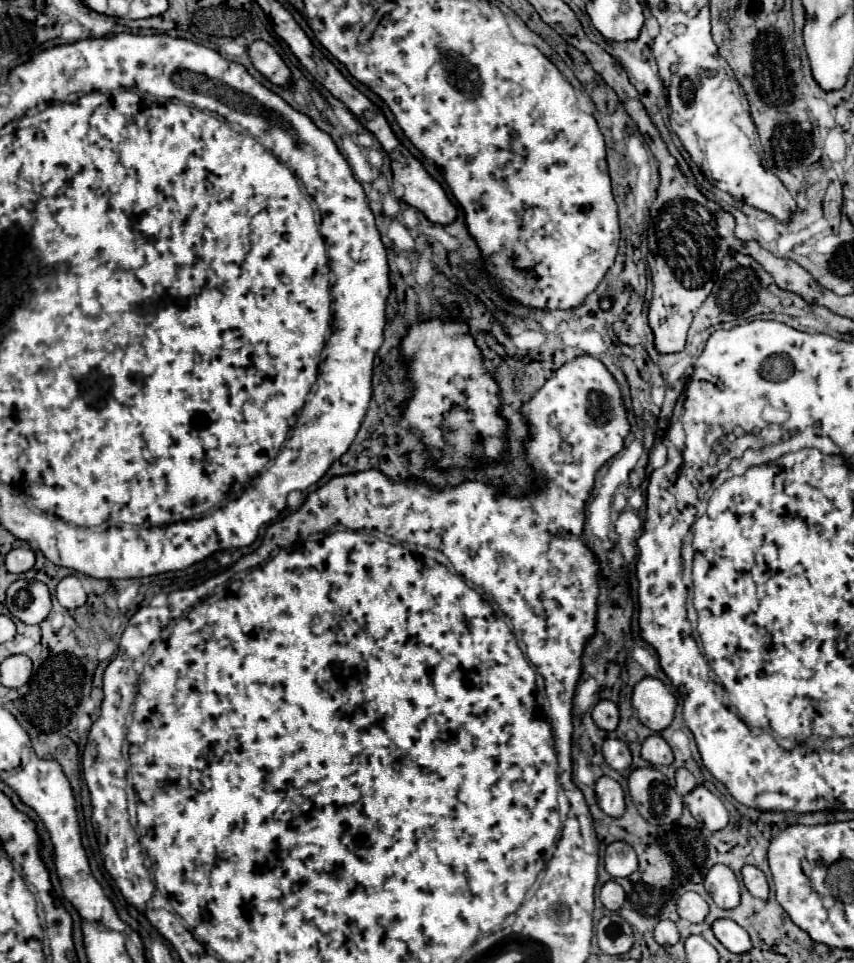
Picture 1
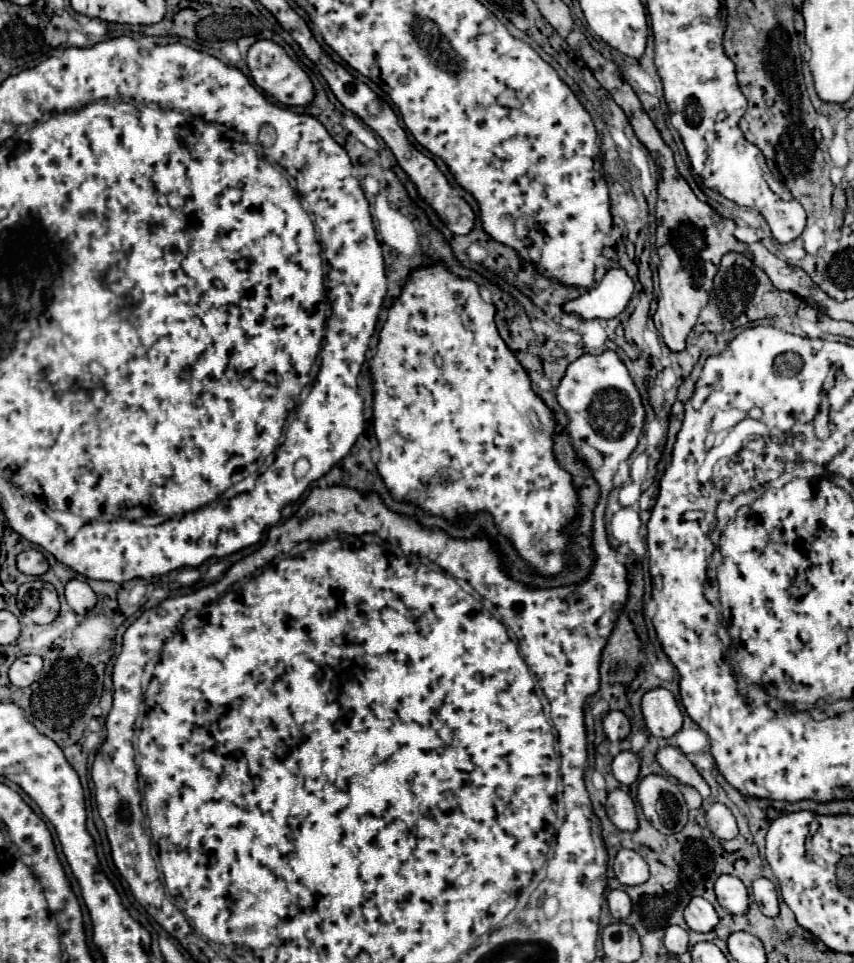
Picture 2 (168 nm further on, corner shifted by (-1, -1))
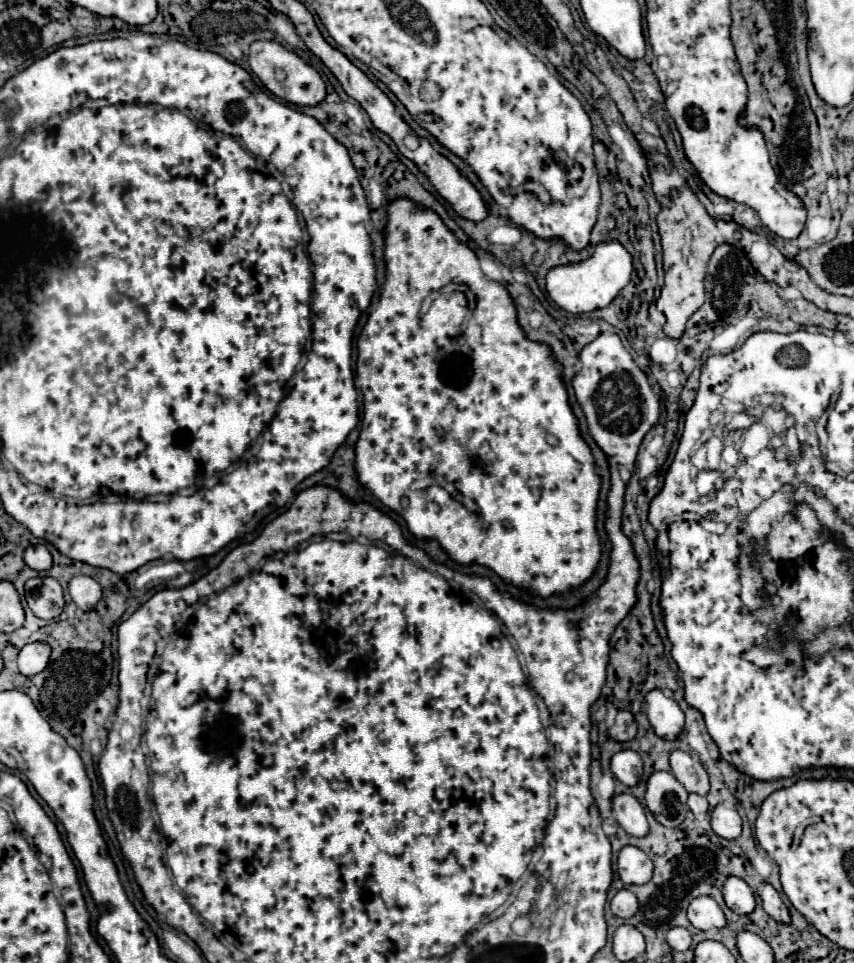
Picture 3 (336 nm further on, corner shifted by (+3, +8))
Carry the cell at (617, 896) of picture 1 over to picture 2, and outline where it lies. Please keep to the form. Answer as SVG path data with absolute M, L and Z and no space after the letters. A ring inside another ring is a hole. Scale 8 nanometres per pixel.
M616 889L616 891L608 893L608 907L610 907L610 913L614 919L624 921L632 911L632 901L622 889Z

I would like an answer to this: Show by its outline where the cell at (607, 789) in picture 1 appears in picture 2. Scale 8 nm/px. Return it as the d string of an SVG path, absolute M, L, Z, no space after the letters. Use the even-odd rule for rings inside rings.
M614 789L608 795L606 801L606 813L610 821L620 829L620 831L636 831L638 829L638 817L636 817L636 805L628 793L622 789Z

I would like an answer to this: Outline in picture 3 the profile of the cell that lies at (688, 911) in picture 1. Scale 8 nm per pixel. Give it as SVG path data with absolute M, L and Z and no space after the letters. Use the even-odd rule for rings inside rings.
M700 896L694 898L688 906L688 920L698 930L710 930L710 928L724 928L726 918L720 906L714 902L714 898Z

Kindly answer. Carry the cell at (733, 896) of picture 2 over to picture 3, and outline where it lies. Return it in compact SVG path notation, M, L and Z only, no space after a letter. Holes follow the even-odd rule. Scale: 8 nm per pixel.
M728 878L724 882L724 902L730 910L734 910L736 914L750 914L756 906L756 900L754 900L754 892L750 890L750 886L742 880L742 878Z

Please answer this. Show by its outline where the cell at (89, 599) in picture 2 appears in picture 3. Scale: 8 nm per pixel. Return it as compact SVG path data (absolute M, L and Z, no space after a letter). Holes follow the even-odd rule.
M74 576L68 582L68 594L80 610L92 610L102 596L102 588L90 576Z

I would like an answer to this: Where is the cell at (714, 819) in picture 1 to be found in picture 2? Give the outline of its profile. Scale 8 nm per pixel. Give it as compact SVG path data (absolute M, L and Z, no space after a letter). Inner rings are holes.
M712 803L706 809L706 825L718 839L734 839L738 835L738 825L732 811L722 803Z

